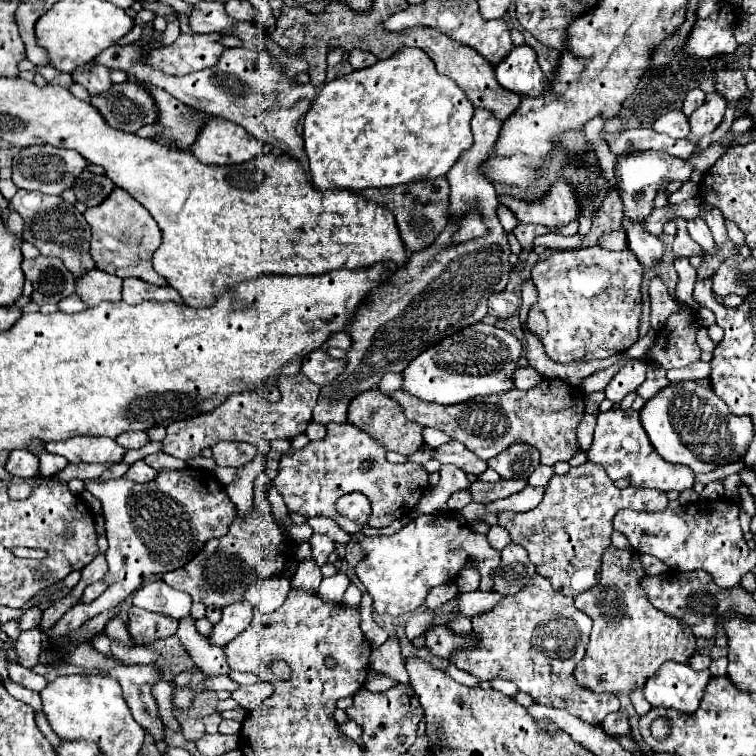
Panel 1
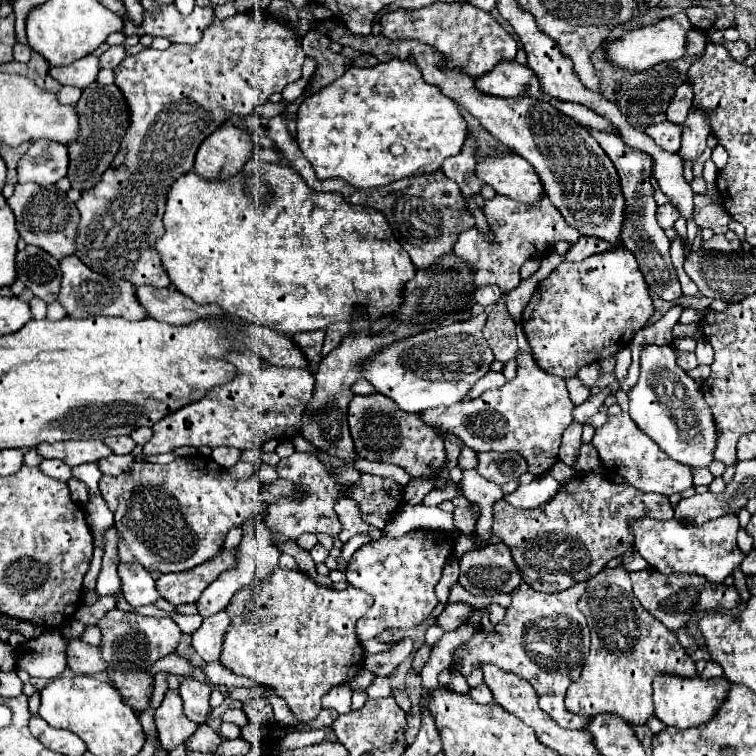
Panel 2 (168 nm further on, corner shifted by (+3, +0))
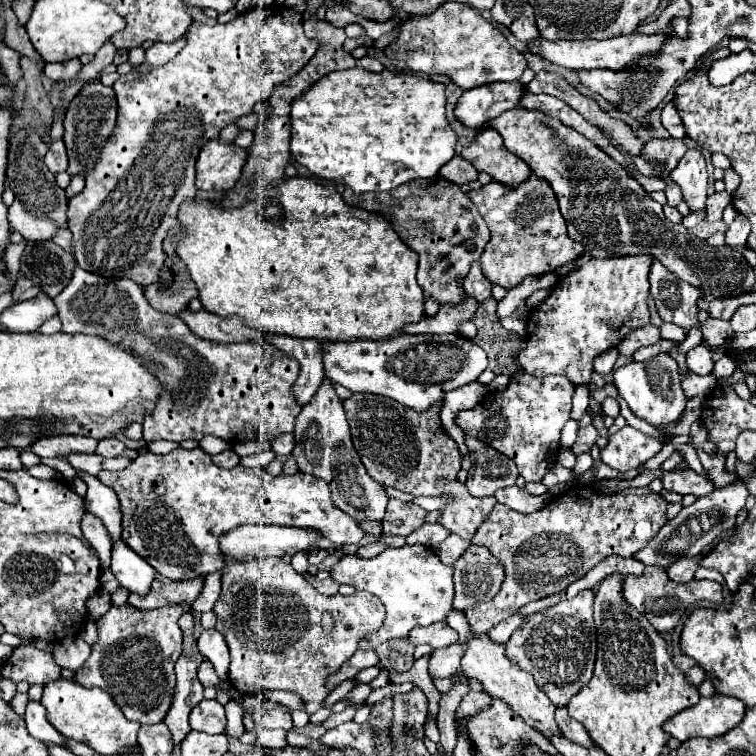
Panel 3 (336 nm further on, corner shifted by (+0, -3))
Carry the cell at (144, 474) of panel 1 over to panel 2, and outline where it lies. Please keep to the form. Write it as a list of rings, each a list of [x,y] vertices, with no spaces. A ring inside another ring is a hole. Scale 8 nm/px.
[[[110,454],[110,458],[102,458],[102,462],[98,462],[98,468],[102,470],[102,474],[118,476],[126,472],[132,466],[132,462],[134,462],[134,454],[124,454],[124,456]]]

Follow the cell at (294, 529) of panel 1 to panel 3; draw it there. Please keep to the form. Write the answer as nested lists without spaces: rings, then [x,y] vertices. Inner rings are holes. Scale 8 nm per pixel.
[[[299,551],[293,555],[291,559],[291,565],[297,569],[297,573],[305,575],[307,573],[307,567],[309,567],[309,551]]]

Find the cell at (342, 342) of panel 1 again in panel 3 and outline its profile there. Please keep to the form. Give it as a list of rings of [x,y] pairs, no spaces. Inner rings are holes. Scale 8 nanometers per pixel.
[[[265,333],[265,337],[269,337],[269,341],[287,357],[293,357],[299,361],[301,375],[299,375],[299,381],[295,381],[293,391],[301,405],[309,403],[309,399],[315,395],[315,391],[319,389],[325,377],[321,343],[317,339],[295,339],[295,337],[271,335],[271,333]]]

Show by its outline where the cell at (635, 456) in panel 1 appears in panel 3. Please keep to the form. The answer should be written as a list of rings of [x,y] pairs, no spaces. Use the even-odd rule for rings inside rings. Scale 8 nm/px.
[[[625,425],[615,435],[611,435],[609,443],[601,449],[601,459],[619,471],[641,471],[641,467],[661,451],[661,447],[663,443],[659,439]]]

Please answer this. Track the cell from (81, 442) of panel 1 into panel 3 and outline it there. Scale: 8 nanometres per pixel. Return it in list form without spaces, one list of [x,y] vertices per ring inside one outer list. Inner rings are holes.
[[[61,435],[61,437],[47,437],[43,441],[37,441],[37,445],[31,447],[35,455],[41,459],[45,457],[59,457],[67,459],[71,453],[95,453],[97,441],[91,437],[81,435]]]

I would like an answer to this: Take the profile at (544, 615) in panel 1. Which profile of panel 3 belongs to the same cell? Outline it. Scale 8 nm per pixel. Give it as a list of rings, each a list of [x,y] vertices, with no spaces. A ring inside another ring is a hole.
[[[581,591],[573,599],[559,601],[553,607],[547,607],[539,613],[533,613],[525,617],[525,623],[513,631],[513,637],[505,645],[505,655],[507,659],[517,665],[523,671],[529,671],[535,677],[535,683],[545,695],[553,701],[555,707],[565,707],[569,699],[581,691],[583,685],[589,683],[593,675],[593,663],[595,663],[595,651],[597,651],[597,635],[595,635],[595,625],[593,625],[593,591]]]

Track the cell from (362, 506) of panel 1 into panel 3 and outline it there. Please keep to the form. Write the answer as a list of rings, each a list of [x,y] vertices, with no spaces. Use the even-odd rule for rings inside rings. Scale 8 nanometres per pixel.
[[[175,449],[167,455],[143,453],[131,461],[123,471],[101,471],[97,479],[111,487],[121,501],[123,515],[123,541],[137,555],[141,555],[159,575],[167,579],[191,579],[201,573],[215,573],[223,569],[223,553],[219,549],[219,537],[239,525],[289,525],[289,527],[309,527],[317,529],[335,545],[353,545],[359,543],[365,533],[359,529],[357,521],[337,509],[331,499],[329,483],[313,477],[309,473],[279,475],[271,477],[263,469],[245,469],[241,465],[233,469],[221,469],[211,461],[211,455],[205,451]]]

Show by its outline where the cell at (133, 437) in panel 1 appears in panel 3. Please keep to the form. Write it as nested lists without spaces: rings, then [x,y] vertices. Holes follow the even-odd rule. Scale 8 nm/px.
[[[111,437],[111,439],[101,439],[101,441],[99,441],[97,453],[103,455],[103,457],[119,457],[119,455],[123,455],[125,449],[127,449],[127,447],[125,447],[123,441]]]

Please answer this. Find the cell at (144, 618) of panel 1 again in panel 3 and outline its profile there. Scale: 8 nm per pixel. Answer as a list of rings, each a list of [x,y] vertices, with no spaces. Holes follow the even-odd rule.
[[[111,605],[111,609],[97,619],[99,641],[93,645],[89,669],[77,673],[75,681],[109,691],[129,721],[163,721],[173,697],[173,667],[183,651],[183,631],[177,619],[185,611],[189,611],[189,605],[167,605],[153,611],[139,611],[131,605]]]

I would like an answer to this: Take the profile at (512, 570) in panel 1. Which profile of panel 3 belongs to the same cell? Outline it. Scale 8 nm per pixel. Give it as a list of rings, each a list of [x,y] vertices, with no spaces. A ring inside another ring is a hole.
[[[471,545],[453,565],[455,569],[455,601],[457,611],[475,605],[477,601],[489,601],[499,593],[505,581],[505,569],[487,547]]]

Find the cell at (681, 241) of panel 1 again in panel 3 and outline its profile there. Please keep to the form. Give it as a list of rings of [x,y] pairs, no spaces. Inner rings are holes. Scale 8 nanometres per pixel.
[[[737,215],[735,221],[731,223],[729,231],[725,233],[725,241],[727,241],[727,245],[733,245],[733,247],[735,247],[735,245],[741,245],[743,241],[747,241],[749,229],[751,229],[749,221],[745,221],[745,217]]]

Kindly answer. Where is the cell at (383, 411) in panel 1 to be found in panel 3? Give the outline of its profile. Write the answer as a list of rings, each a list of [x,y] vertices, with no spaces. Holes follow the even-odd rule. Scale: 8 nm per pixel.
[[[355,393],[351,399],[343,401],[347,421],[351,427],[353,445],[367,469],[367,473],[385,487],[395,487],[405,493],[417,495],[453,495],[455,501],[443,509],[439,523],[457,533],[459,537],[471,541],[479,525],[489,517],[497,505],[495,497],[473,497],[463,483],[457,483],[457,471],[461,469],[461,455],[457,443],[443,431],[437,417],[439,409],[429,413],[413,413],[397,405],[397,401]]]

